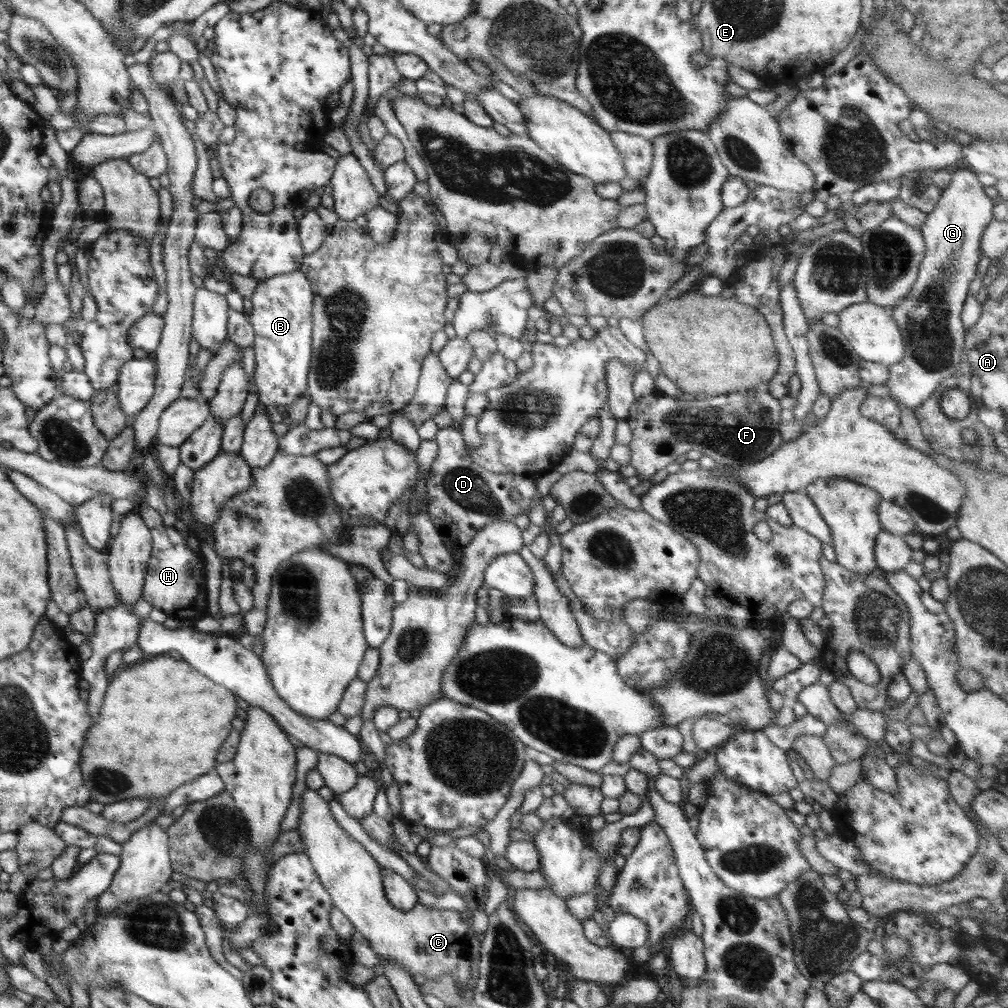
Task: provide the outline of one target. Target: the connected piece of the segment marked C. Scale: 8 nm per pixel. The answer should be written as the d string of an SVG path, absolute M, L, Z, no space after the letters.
M308 787L298 802L300 816L295 830L306 846L304 853L308 854L314 872L330 894L334 907L352 922L372 950L402 964L411 976L420 974L426 977L427 986L441 976L453 974L458 961L466 955L467 932L472 926L468 917L456 910L427 908L422 904L416 904L410 910L394 908L384 894L380 865L360 842L338 825L329 802Z

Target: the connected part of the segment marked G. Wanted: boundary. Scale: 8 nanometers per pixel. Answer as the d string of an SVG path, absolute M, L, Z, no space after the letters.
M965 165L951 169L952 181L942 191L942 196L934 210L926 216L921 227L925 256L918 265L916 281L904 299L900 299L889 309L889 315L900 328L904 344L904 357L900 362L889 366L889 378L885 383L890 389L890 396L900 404L916 412L918 406L933 395L934 389L945 378L952 376L960 368L964 353L966 327L962 323L961 312L965 300L970 294L969 287L975 279L976 265L982 259L981 237L986 226L993 220L994 201L984 193L985 187L978 180L973 169Z

